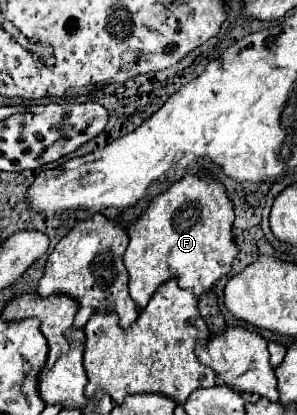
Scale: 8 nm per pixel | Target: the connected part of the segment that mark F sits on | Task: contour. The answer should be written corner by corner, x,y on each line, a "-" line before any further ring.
186,174
182,180
174,182
164,194
156,196
150,208
130,228
128,232
130,244
124,252
124,264
130,274
128,288
136,306
144,310
152,298
152,292
156,292
168,278
176,274
178,274
178,286
192,290
196,298
202,298
206,292
210,292
222,276
228,276
232,272
232,262
238,256
238,246
232,238
232,222
234,222
232,202
218,180

